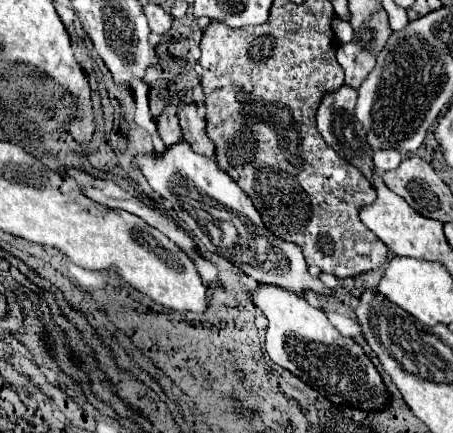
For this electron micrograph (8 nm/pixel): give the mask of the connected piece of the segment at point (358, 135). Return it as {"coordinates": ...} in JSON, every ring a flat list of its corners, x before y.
{"coordinates":[[343,84,341,88,337,88,333,92,325,92,321,102,319,102,319,108,317,108,317,128,319,128,321,136,325,138,325,142,341,158,355,164,365,174,365,178,371,180,371,172,375,168,373,166,373,150,365,140,365,130,361,128,361,124,355,118,355,112,353,112,355,110,355,100,357,100,357,92,347,84]]}

